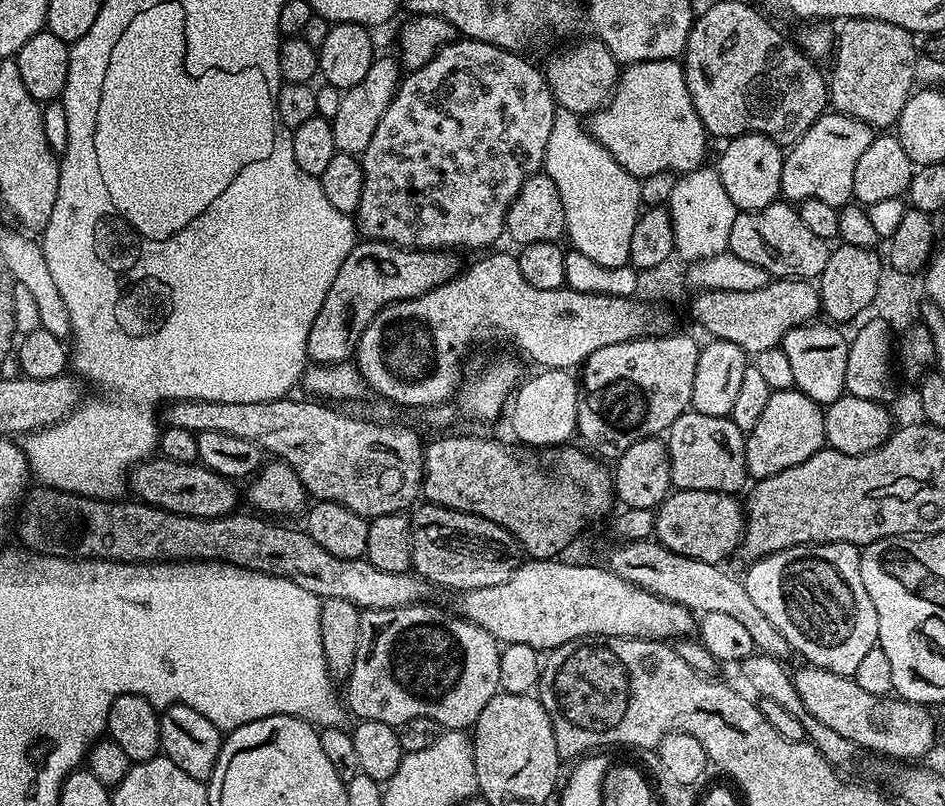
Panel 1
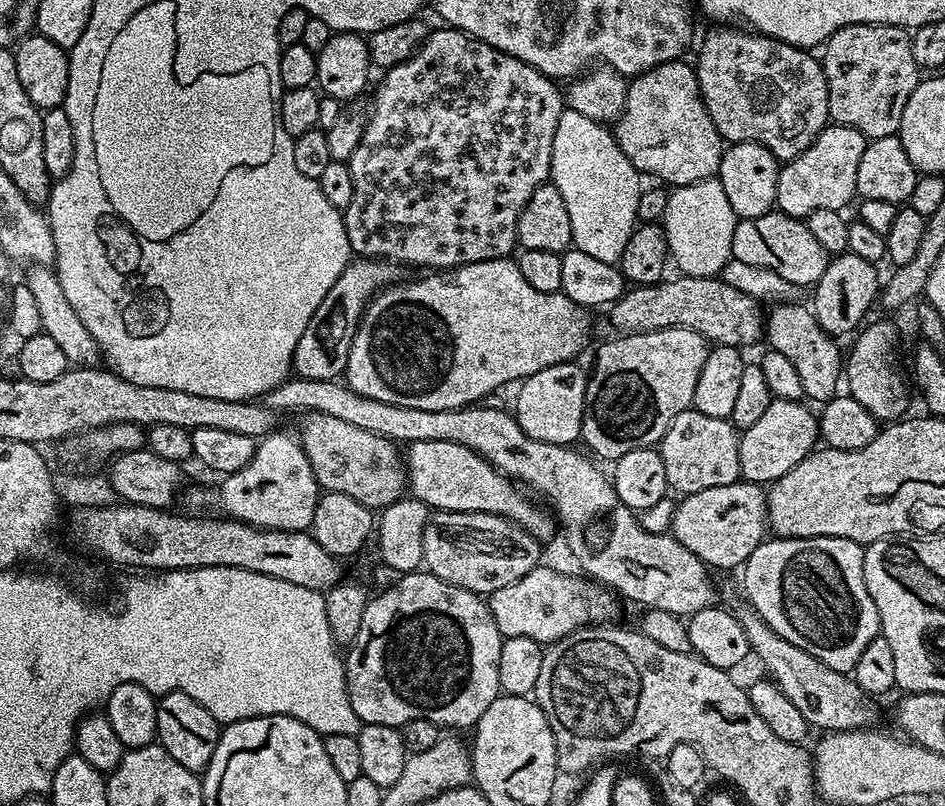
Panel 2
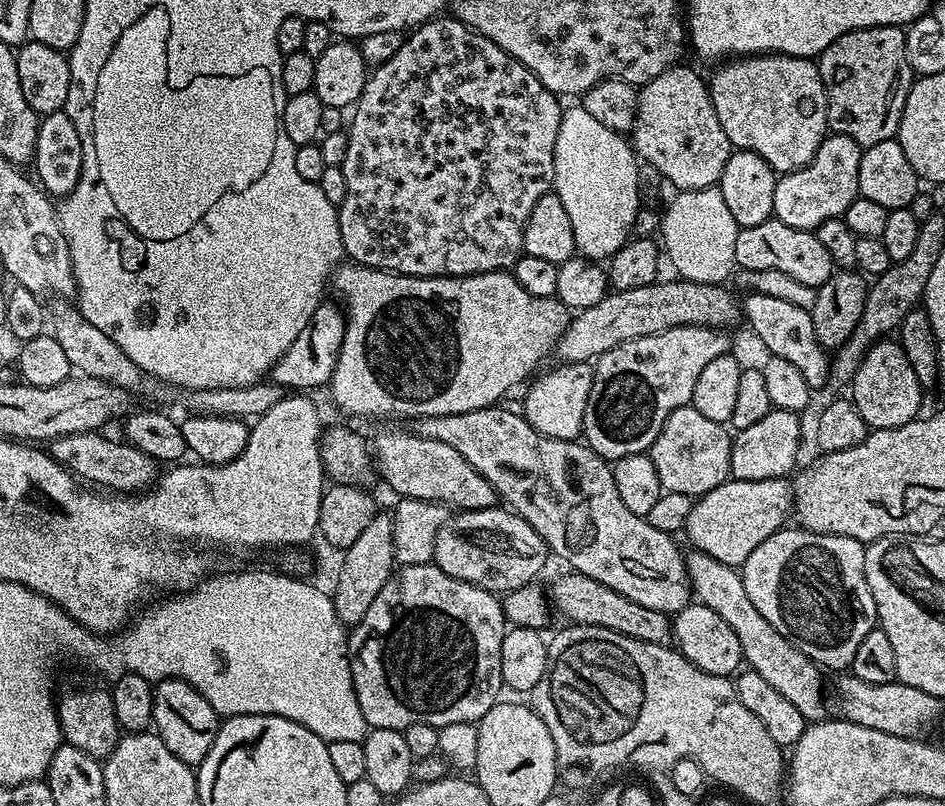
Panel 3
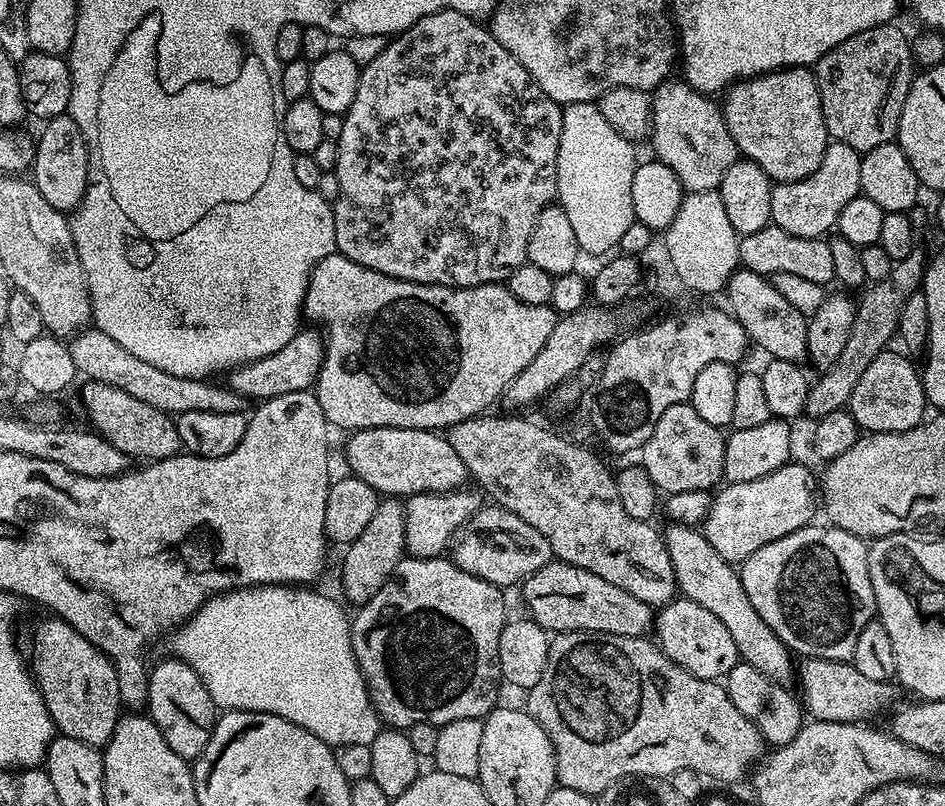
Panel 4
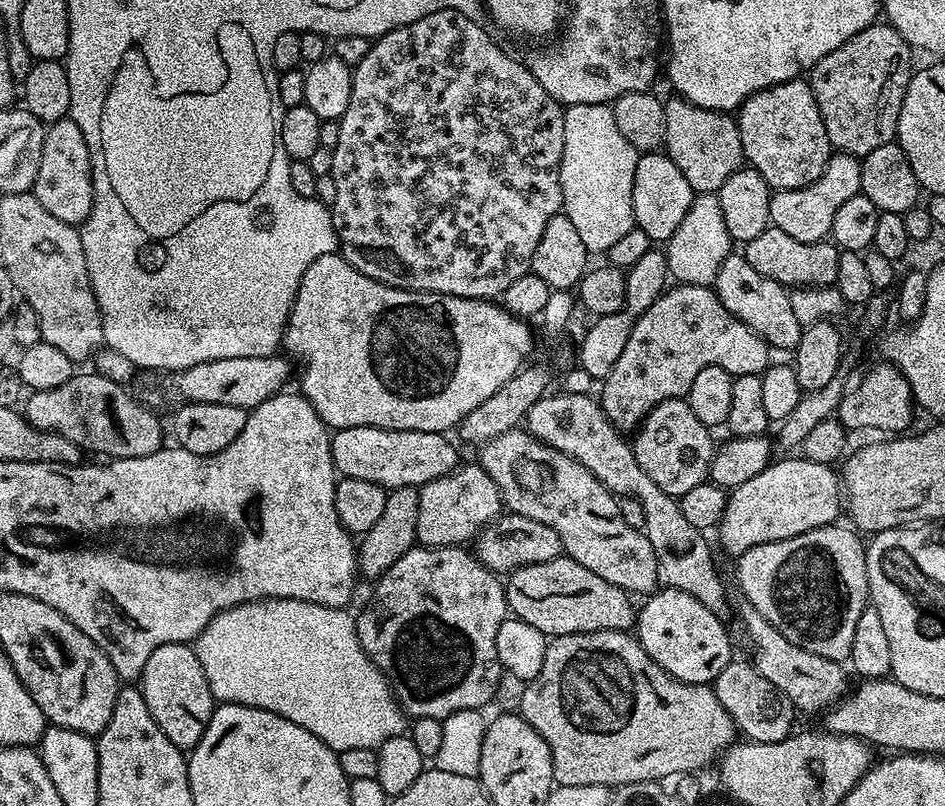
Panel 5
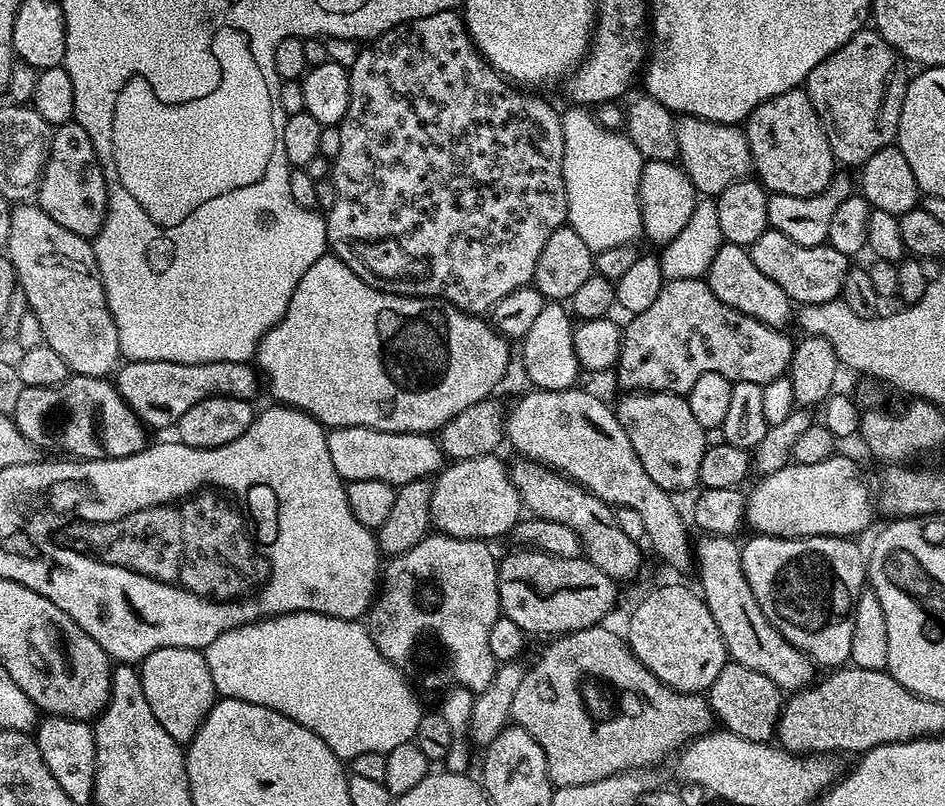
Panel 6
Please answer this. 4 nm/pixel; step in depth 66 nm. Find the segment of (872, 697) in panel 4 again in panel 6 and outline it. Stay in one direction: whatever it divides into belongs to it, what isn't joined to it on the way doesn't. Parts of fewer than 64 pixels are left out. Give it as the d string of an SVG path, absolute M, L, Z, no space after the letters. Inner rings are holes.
M704 534L699 538L694 544L694 562L700 576L698 586L711 617L722 634L729 659L765 675L786 694L807 688L817 677L817 665L806 653L785 639L758 606L745 571L742 570L739 543L728 536Z

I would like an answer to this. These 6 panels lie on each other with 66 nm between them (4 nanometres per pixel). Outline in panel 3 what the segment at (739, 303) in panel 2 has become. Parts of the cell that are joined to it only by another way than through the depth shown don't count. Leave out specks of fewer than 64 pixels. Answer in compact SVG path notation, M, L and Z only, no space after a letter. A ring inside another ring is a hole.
M661 279L650 286L638 286L638 290L609 291L602 302L579 309L569 319L564 337L556 345L555 355L561 356L559 359L566 364L586 364L606 354L606 350L614 350L614 346L622 342L658 334L674 326L706 326L728 330L736 319L741 319L741 305L727 292L723 283L703 284L673 279Z

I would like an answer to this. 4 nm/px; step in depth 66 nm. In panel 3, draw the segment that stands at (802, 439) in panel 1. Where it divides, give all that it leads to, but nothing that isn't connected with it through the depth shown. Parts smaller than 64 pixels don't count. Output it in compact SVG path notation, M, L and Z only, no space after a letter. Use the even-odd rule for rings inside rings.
M773 408L766 414L766 418L754 422L754 426L739 429L735 433L730 454L731 479L779 480L787 477L787 472L791 473L797 467L796 455L800 452L800 419L797 413Z

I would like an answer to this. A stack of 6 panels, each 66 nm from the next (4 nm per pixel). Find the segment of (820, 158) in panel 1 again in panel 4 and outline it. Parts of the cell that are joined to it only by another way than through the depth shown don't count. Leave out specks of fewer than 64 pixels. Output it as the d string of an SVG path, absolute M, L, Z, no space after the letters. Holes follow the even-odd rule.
M829 143L828 149L822 154L822 162L818 170L814 170L814 174L798 182L776 184L773 187L770 198L771 223L786 230L786 234L794 234L798 238L814 240L827 237L835 229L838 214L842 214L846 202L850 202L850 198L861 195L862 162L860 157L861 153L856 152L854 146Z

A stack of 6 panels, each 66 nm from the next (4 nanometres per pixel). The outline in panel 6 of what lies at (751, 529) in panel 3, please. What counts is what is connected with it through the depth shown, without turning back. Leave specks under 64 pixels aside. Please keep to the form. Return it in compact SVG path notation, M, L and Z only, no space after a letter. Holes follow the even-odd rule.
M833 454L830 458L826 458L822 462L810 462L809 464L797 464L790 462L782 470L774 470L774 474L769 476L760 476L757 479L757 484L753 486L752 493L749 491L746 496L746 503L744 505L744 518L747 527L753 533L762 536L781 536L787 540L797 540L803 536L842 536L845 538L859 537L859 532L864 532L872 524L872 508L874 512L874 492L868 489L868 484L864 481L864 476L860 473L860 468L848 456L840 456L841 454Z

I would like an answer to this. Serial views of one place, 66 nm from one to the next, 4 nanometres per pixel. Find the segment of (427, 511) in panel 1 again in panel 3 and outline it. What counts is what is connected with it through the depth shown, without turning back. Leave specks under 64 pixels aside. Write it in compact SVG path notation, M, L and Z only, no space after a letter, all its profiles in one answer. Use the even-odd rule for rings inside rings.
M504 506L460 510L449 515L448 521L434 538L434 563L450 578L470 582L487 592L507 594L533 583L550 557L545 540L522 517Z

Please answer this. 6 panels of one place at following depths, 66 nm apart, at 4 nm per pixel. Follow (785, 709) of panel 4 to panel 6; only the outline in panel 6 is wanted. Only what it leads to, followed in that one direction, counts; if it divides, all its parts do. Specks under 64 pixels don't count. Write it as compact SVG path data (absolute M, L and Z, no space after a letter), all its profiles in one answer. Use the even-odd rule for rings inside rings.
M729 662L718 670L718 678L708 687L706 699L712 707L712 715L720 720L727 731L738 734L742 738L750 738L750 742L769 743L776 736L776 728L780 724L780 711L784 708L785 693L769 678L750 670L747 666Z

